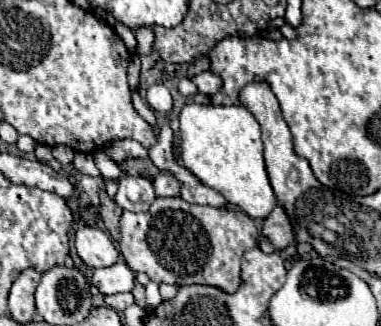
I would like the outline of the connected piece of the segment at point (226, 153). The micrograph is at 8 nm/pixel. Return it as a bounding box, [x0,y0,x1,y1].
[180,103,278,217]

